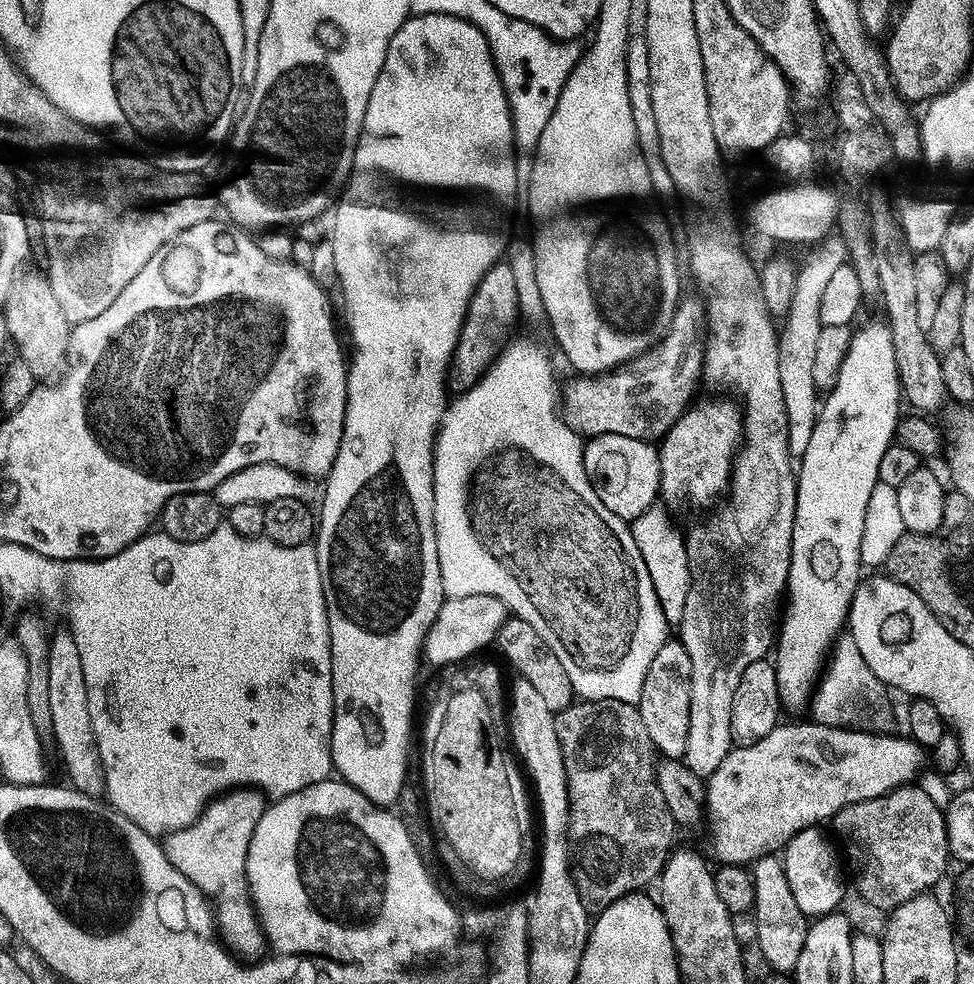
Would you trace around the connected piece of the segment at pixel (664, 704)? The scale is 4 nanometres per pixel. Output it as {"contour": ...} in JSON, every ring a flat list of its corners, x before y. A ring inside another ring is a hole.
{"contour":[[678,640,665,641,651,663,649,674,643,682,642,694,638,711,643,720,648,724,658,724,662,735,655,738,654,742,658,746,660,753,667,759,683,759,690,741,687,740,692,725,689,722,689,689,680,676,688,676,691,672,691,662,687,656,687,650]]}

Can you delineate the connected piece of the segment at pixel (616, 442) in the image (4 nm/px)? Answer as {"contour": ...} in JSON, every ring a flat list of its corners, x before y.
{"contour":[[602,434,591,437,584,444,584,469,588,479,592,481,592,488,598,494,600,503,606,506,606,510,612,512,617,521,639,521,644,511,655,501,658,496,660,482,660,466,658,451,649,441,638,438,626,438,622,434]]}

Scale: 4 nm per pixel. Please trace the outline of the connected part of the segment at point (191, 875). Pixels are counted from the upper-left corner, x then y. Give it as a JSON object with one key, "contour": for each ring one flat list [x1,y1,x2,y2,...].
{"contour":[[255,787,233,788,217,795,188,827,169,831,168,840,163,841,164,853,172,865,214,905,216,930,224,947,244,962,255,961,266,952,264,928,252,905,246,874,250,838,265,807,266,797]]}

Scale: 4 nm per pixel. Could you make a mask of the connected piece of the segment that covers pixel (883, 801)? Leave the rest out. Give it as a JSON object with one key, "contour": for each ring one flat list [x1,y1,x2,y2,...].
{"contour":[[917,786,894,788,884,796,847,804,830,821,830,827,836,831,840,844,844,847,844,856,848,859,848,868,852,871,852,880,856,883,856,892,872,908,891,910,914,895,925,893,944,876,948,868,950,853,948,850,948,825,945,813,932,801,928,792]]}

